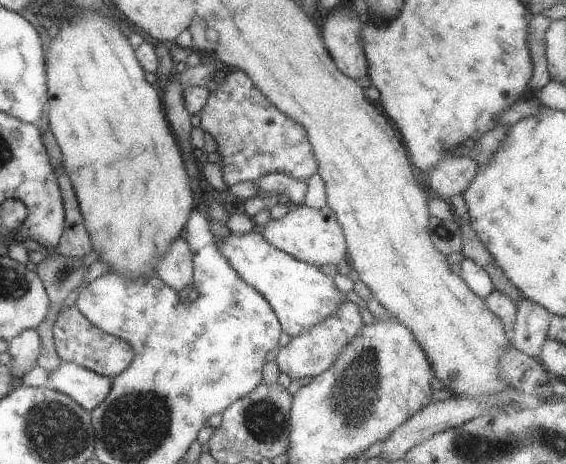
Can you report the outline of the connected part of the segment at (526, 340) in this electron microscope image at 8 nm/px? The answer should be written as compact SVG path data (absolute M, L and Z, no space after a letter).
M518 299L515 303L516 315L508 343L521 353L537 358L540 347L546 341L546 329L550 315L536 303L528 299Z

